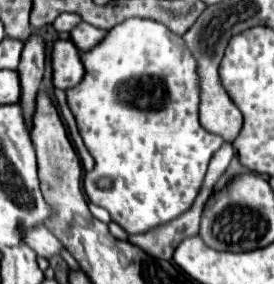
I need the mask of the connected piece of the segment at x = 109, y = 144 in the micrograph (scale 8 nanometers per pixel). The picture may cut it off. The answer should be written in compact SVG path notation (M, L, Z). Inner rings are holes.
M132 17L112 27L106 37L92 47L92 51L84 51L80 59L84 63L84 79L66 91L66 101L84 145L96 163L83 178L86 196L92 203L104 207L112 221L128 235L146 233L148 229L182 215L200 191L210 157L224 143L218 135L208 133L198 123L200 93L196 61L182 37L174 35L158 21ZM98 177L110 177L112 189L98 189Z

